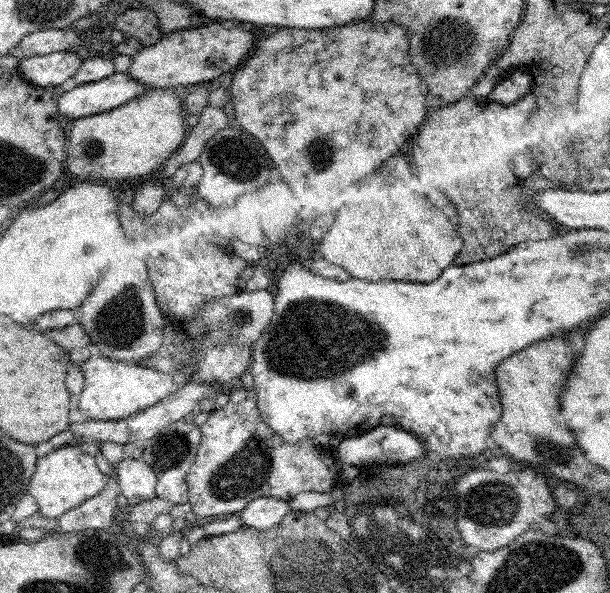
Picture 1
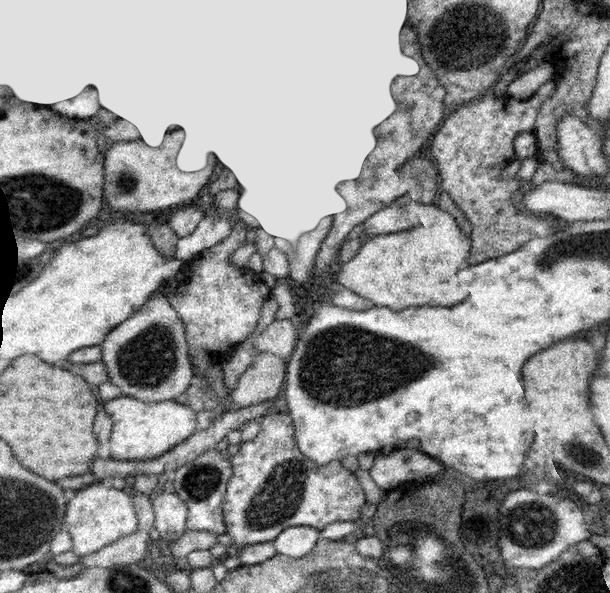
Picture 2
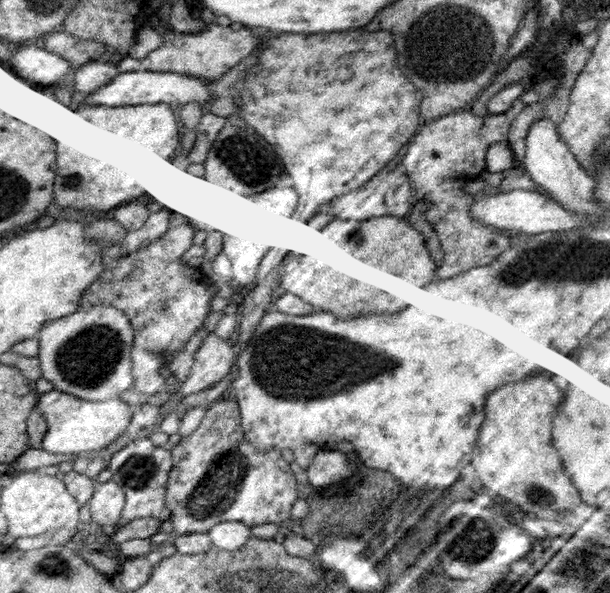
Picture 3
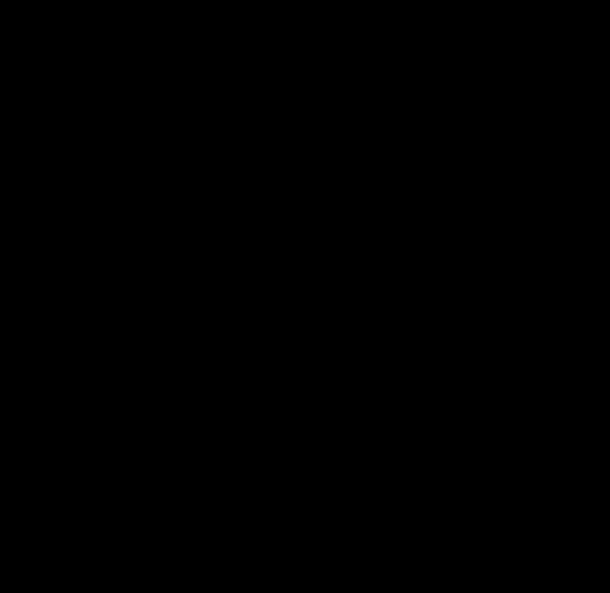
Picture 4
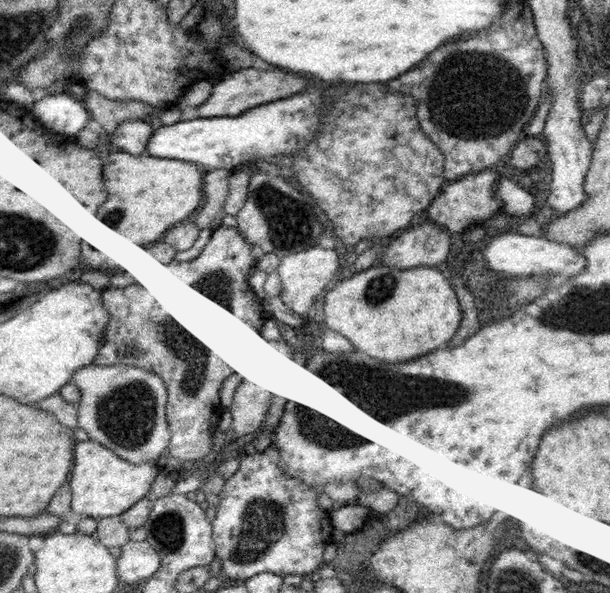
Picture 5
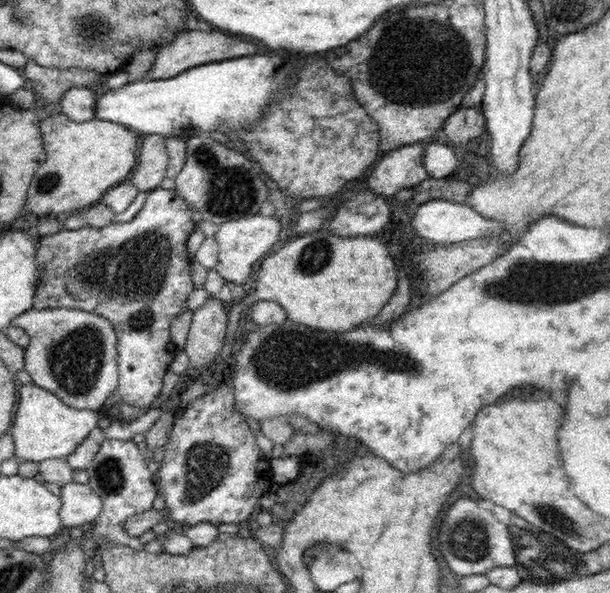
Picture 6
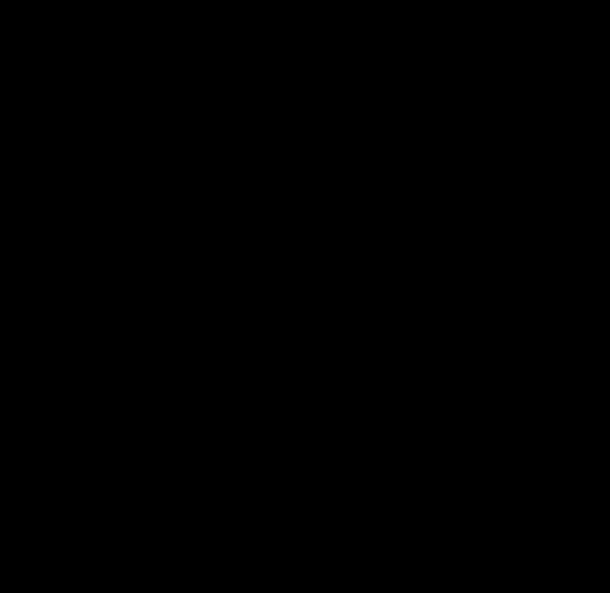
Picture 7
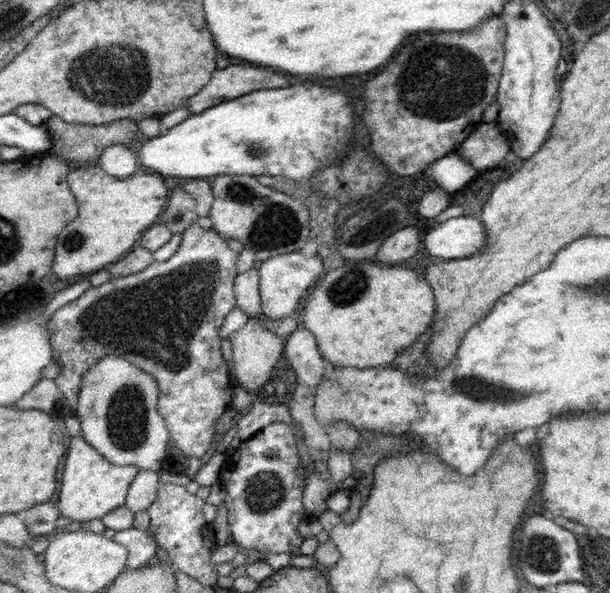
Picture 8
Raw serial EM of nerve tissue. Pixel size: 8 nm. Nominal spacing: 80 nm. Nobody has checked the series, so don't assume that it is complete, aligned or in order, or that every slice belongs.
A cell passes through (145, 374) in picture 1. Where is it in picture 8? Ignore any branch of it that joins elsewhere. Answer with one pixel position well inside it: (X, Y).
(91, 486)

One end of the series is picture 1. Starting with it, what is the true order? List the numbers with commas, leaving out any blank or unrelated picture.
1, 2, 3, 5, 6, 8

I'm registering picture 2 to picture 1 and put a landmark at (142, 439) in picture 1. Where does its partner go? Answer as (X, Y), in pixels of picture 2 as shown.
(173, 473)

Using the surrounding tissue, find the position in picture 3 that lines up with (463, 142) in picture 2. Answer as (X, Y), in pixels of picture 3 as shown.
(439, 152)

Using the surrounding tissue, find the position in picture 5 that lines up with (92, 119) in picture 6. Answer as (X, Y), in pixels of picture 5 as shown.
(153, 156)

